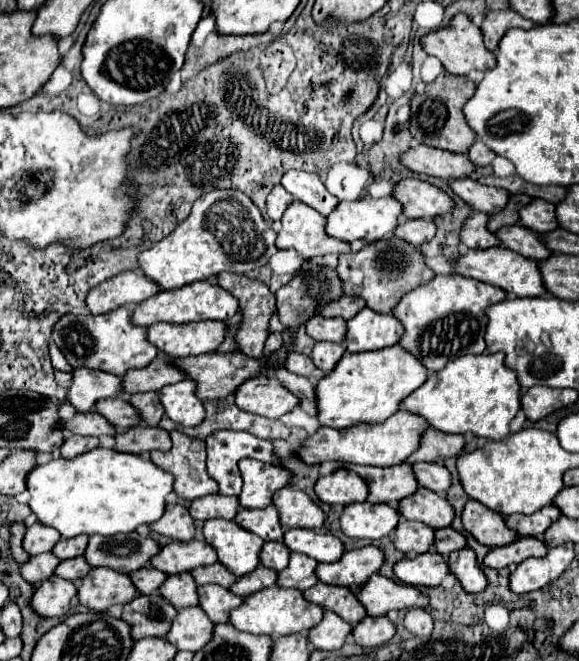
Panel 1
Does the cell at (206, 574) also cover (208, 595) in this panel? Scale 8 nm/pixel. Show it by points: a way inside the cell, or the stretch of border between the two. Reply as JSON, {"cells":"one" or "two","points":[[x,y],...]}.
{"cells":"two","points":[[198,585],[216,584],[222,586],[223,588],[231,589]]}

